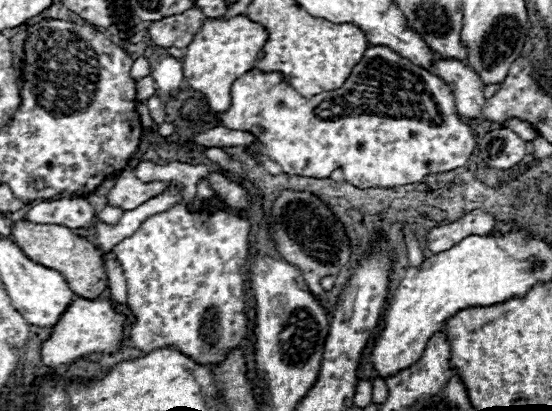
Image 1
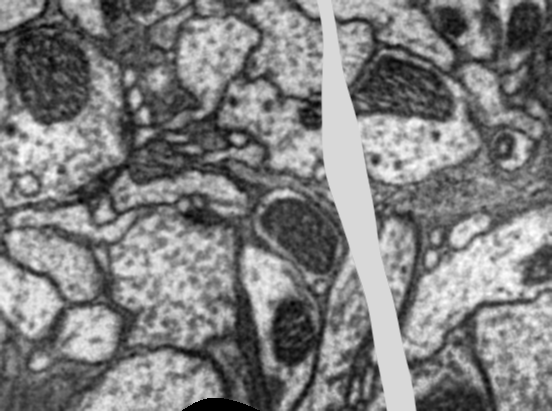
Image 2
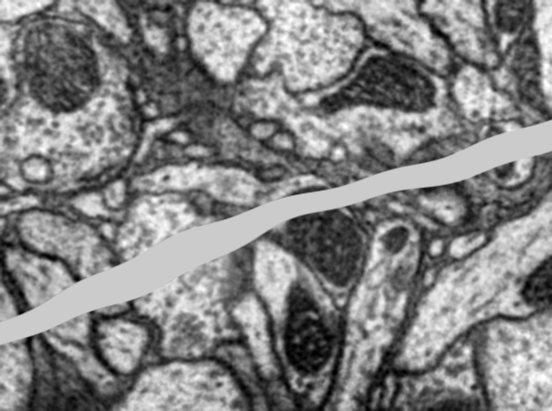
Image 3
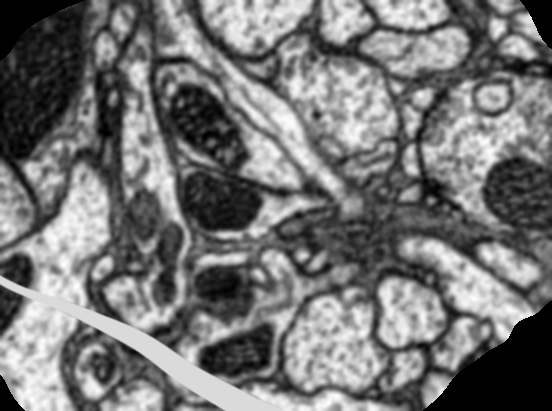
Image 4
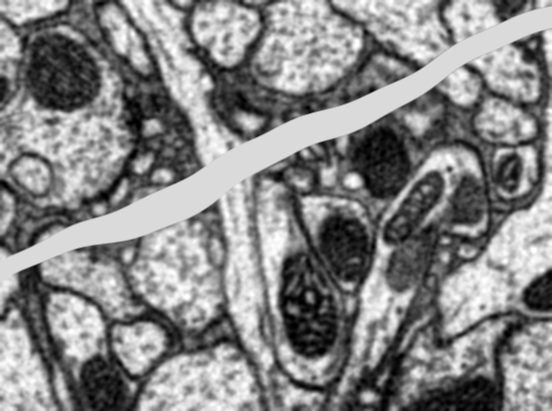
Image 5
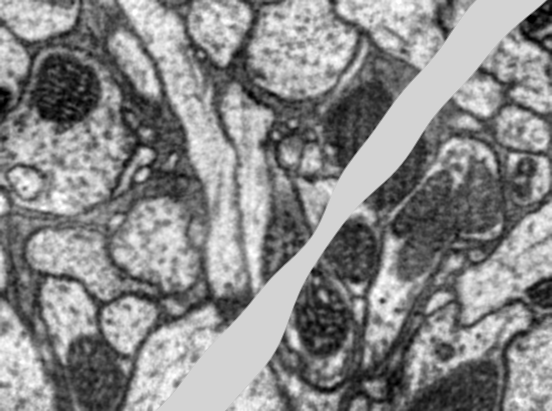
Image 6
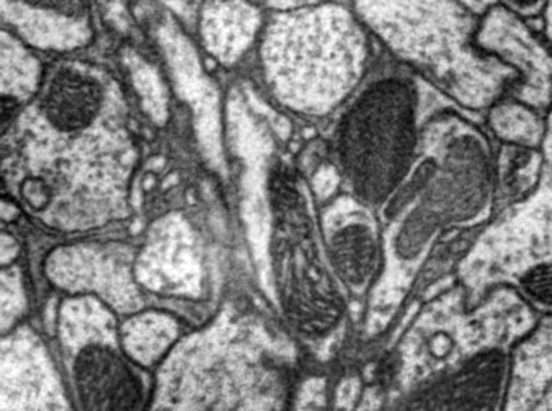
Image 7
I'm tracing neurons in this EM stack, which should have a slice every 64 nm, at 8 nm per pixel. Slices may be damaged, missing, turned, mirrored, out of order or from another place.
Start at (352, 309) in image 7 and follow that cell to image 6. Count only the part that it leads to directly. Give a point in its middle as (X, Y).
(359, 306)

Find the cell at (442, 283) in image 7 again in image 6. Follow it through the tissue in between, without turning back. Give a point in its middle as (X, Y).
(439, 300)

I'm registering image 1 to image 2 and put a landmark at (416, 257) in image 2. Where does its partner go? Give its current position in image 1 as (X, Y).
(406, 259)

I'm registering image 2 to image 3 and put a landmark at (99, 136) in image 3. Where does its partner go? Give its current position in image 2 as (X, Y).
(92, 148)

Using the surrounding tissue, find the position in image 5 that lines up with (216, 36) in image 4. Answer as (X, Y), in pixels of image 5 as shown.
(252, 389)

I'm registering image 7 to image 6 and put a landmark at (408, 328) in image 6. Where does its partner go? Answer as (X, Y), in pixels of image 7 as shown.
(400, 321)

